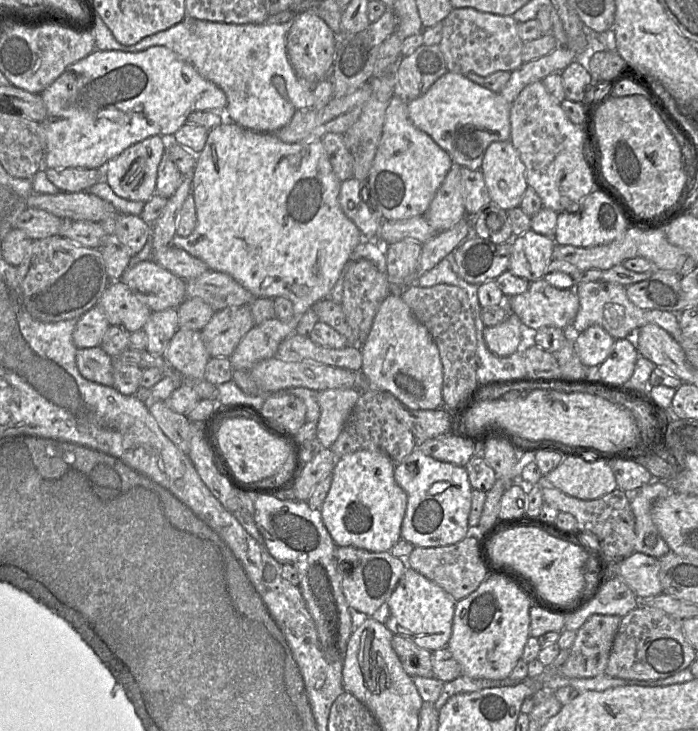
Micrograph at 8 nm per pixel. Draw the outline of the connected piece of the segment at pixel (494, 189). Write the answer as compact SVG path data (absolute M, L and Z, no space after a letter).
M510 140L492 142L480 171L491 201L504 210L518 207L526 188L526 168Z

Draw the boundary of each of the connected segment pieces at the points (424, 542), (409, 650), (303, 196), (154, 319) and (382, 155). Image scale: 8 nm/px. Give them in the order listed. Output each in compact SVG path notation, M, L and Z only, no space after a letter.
M415 448L402 462L395 463L394 478L407 494L407 506L401 525L401 537L414 547L442 547L455 544L471 533L468 517L472 502L472 487L463 466L443 462Z
M392 636L392 647L410 677L433 677L432 652L403 636Z
M224 121L224 123L209 130L206 144L203 150L197 155L195 168L189 176L191 178L191 194L194 197L196 206L196 227L187 237L181 237L175 234L171 240L171 246L183 249L190 255L202 260L206 263L209 270L230 275L255 298L276 298L281 296L289 299L292 303L293 315L289 321L281 321L277 318L273 318L259 325L254 325L242 338L229 357L233 370L249 371L256 363L276 357L279 344L292 333L295 333L304 313L313 304L329 296L350 254L365 238L354 222L344 214L339 204L338 197L341 181L337 178L332 169L321 139L285 143L275 134L252 131L243 128L235 122Z
M176 308L152 312L142 330L147 335L146 350L164 356L173 335L179 328Z
M396 93L390 100L382 135L366 179L375 211L387 221L423 216L453 164L450 155L413 124L407 103L401 93Z

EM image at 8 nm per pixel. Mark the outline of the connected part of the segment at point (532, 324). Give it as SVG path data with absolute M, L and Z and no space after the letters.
M539 279L531 282L525 292L507 297L506 307L510 313L518 316L527 330L538 330L542 327L564 329L571 327L579 309L579 299L575 289L557 289L545 280Z

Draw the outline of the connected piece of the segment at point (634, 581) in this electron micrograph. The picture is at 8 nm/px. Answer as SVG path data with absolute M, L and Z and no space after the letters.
M633 552L622 559L619 577L631 588L638 599L650 599L662 593L659 579L659 559Z

